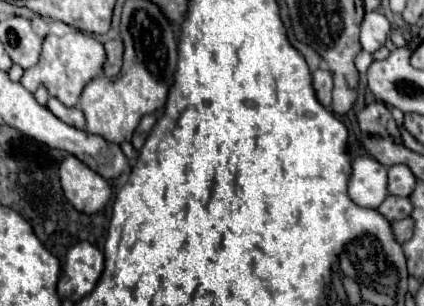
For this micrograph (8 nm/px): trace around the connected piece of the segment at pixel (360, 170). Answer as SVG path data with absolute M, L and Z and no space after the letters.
M355 157L351 167L349 197L359 207L377 209L387 197L387 167L371 157Z

